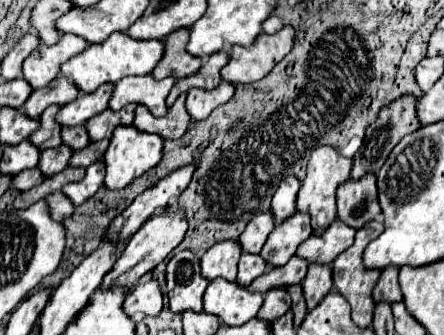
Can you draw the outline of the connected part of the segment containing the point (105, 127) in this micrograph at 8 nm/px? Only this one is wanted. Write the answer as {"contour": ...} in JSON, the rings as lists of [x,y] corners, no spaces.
{"contour":[[[107,111],[101,115],[91,117],[87,123],[87,133],[89,133],[89,141],[101,141],[101,139],[109,139],[113,133],[113,125],[109,125],[107,121]]]}

